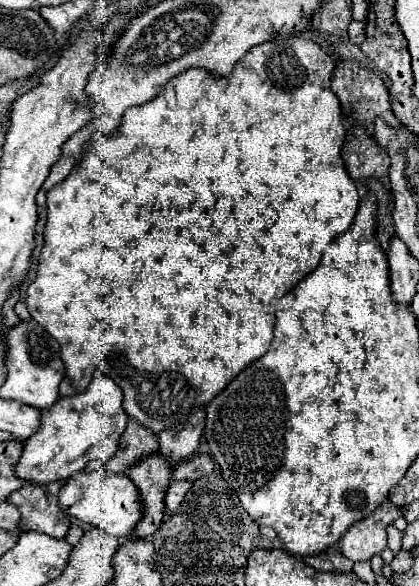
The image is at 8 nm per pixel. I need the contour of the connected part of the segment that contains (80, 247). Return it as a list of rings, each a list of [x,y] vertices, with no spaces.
[[[284,36],[284,38],[276,38],[276,40],[268,40],[264,44],[258,44],[254,46],[242,60],[238,60],[234,64],[234,72],[226,78],[214,78],[212,74],[208,74],[206,70],[186,70],[182,74],[178,74],[174,80],[170,80],[170,84],[164,84],[162,92],[158,92],[158,96],[154,100],[150,100],[148,104],[144,106],[132,106],[126,110],[124,118],[122,118],[122,126],[120,130],[114,134],[114,136],[102,136],[102,133],[95,134],[82,158],[74,164],[72,172],[60,182],[56,184],[50,192],[48,192],[48,222],[46,222],[46,242],[44,242],[44,248],[42,248],[42,254],[40,254],[40,266],[38,266],[38,274],[36,274],[36,280],[28,286],[26,290],[26,306],[30,310],[30,316],[42,324],[46,328],[46,332],[60,344],[60,358],[66,366],[66,376],[70,378],[70,382],[74,384],[76,392],[84,392],[88,388],[88,384],[92,382],[92,378],[96,374],[106,374],[110,376],[124,392],[124,412],[128,414],[128,418],[136,420],[138,424],[142,424],[144,428],[152,430],[154,436],[158,436],[162,430],[174,430],[178,426],[182,426],[190,414],[190,408],[196,404],[196,406],[206,406],[214,396],[218,396],[248,364],[252,364],[254,360],[258,360],[268,348],[270,348],[270,342],[272,342],[272,332],[274,332],[274,324],[276,324],[276,316],[274,316],[274,308],[272,308],[272,300],[280,300],[284,294],[288,294],[306,274],[310,274],[320,258],[322,258],[322,252],[324,248],[342,232],[346,232],[356,216],[356,208],[358,208],[358,202],[360,202],[360,196],[358,196],[358,190],[356,190],[356,184],[354,180],[348,176],[346,168],[344,168],[344,162],[342,162],[342,156],[340,156],[340,150],[342,150],[342,144],[344,144],[344,138],[346,138],[346,126],[344,126],[344,118],[342,118],[342,108],[340,108],[340,102],[338,98],[334,96],[334,92],[330,90],[330,78],[332,78],[332,70],[334,70],[334,62],[332,58],[318,46],[314,44],[312,40],[304,40],[304,38],[298,38],[298,36]]]

